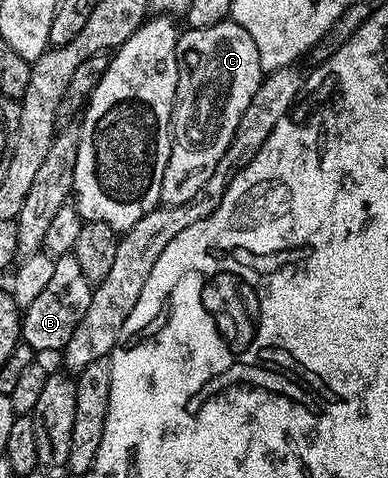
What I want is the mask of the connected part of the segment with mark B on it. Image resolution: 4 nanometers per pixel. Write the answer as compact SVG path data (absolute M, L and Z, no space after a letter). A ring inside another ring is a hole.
M74 252L54 258L54 263L53 276L49 278L45 291L41 291L41 295L37 295L37 299L26 305L21 313L22 344L28 345L40 354L47 353L50 349L62 351L69 343L69 339L73 339L77 323L81 323L85 311L89 311L93 292L93 286L81 271Z

